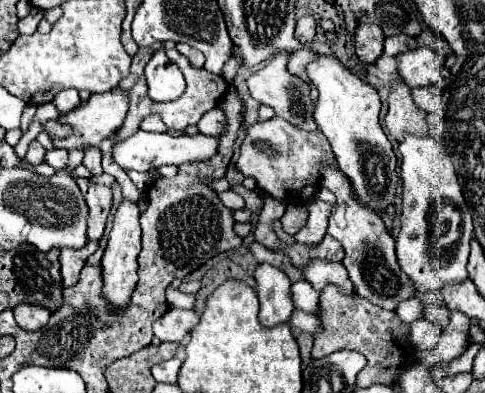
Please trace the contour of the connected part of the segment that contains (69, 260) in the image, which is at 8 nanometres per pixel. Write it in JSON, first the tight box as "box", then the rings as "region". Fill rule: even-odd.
{"box":[60,241,98,287],"region":[[[88,241],[84,249],[62,249],[60,253],[60,265],[62,265],[62,277],[64,287],[76,285],[80,279],[80,271],[86,265],[86,259],[98,249],[98,241]]]}

